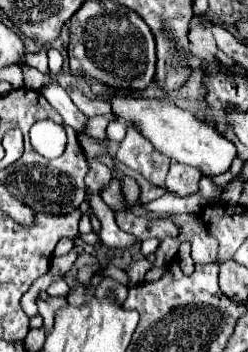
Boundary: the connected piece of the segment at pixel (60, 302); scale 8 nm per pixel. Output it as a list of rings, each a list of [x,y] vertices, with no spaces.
[[[49,297],[47,301],[37,299],[37,305],[39,305],[39,313],[41,313],[43,321],[45,321],[45,329],[51,331],[53,329],[53,321],[55,321],[55,313],[59,309],[63,309],[67,305],[67,301],[65,301],[65,297]]]

